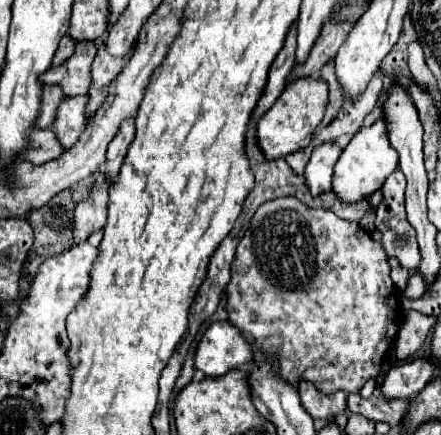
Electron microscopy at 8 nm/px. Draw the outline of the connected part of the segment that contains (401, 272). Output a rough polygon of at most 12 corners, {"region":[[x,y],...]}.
{"region":[[393,268],[391,280],[403,292],[407,286],[409,270]]}

